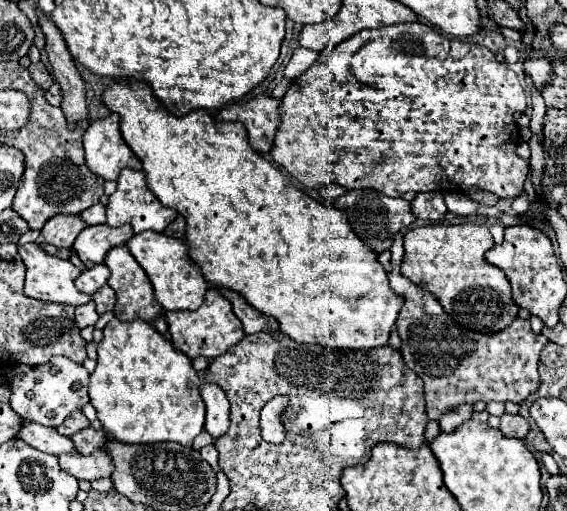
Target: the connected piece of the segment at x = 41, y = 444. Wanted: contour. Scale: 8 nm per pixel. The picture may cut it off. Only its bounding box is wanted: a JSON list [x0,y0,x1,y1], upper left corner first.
[18,420,76,456]

